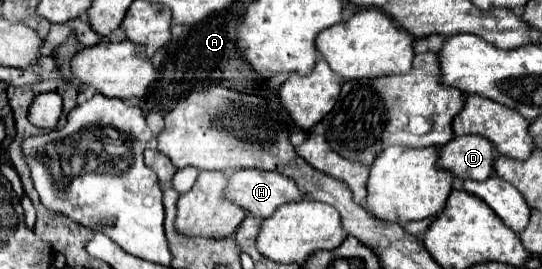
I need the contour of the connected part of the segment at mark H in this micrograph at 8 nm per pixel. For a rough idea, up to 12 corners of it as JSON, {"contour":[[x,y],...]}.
{"contour":[[232,171],[226,199],[266,219],[306,199],[282,173]]}

